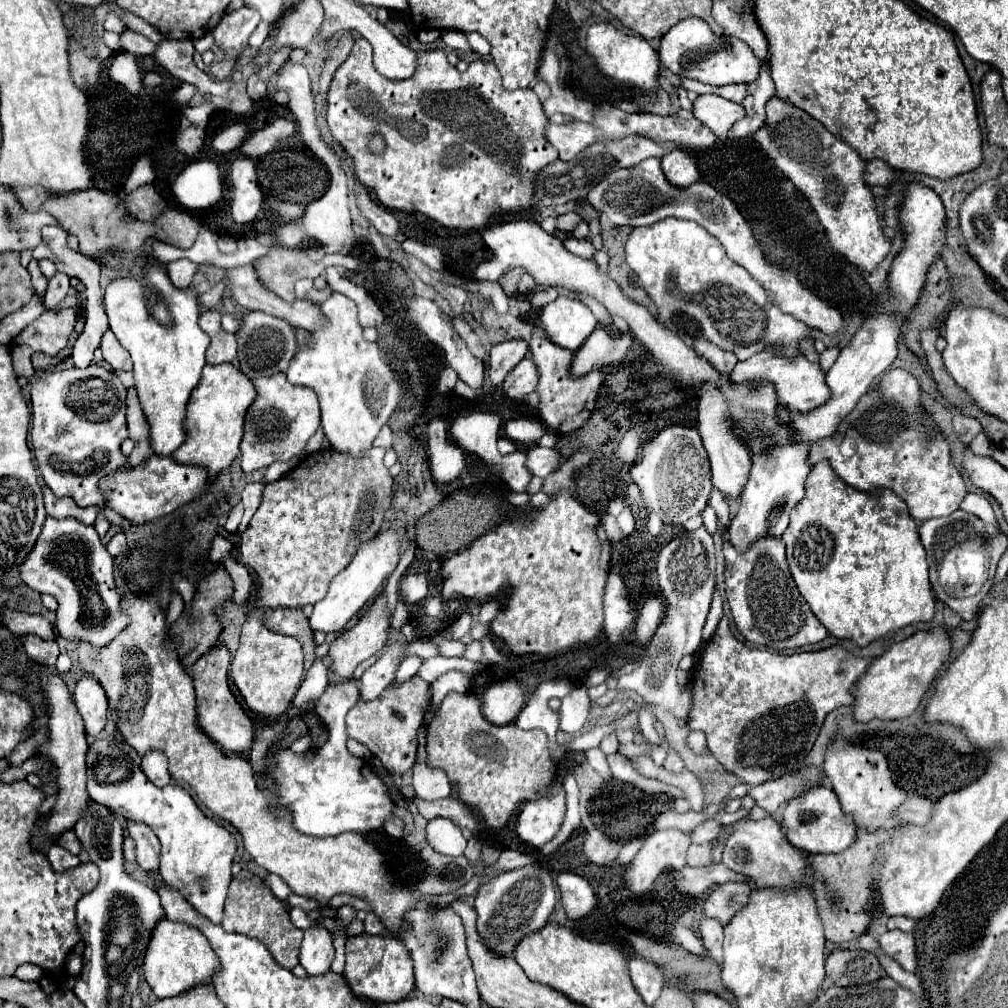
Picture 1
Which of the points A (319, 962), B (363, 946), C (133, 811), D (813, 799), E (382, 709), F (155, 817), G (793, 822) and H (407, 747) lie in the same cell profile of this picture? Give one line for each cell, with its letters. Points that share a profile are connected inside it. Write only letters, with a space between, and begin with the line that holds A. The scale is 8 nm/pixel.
A
B
C F
D G
E H

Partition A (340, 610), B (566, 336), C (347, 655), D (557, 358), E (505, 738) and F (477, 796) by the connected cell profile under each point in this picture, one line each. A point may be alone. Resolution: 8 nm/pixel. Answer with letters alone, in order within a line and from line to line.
A
B
C
D
E F

